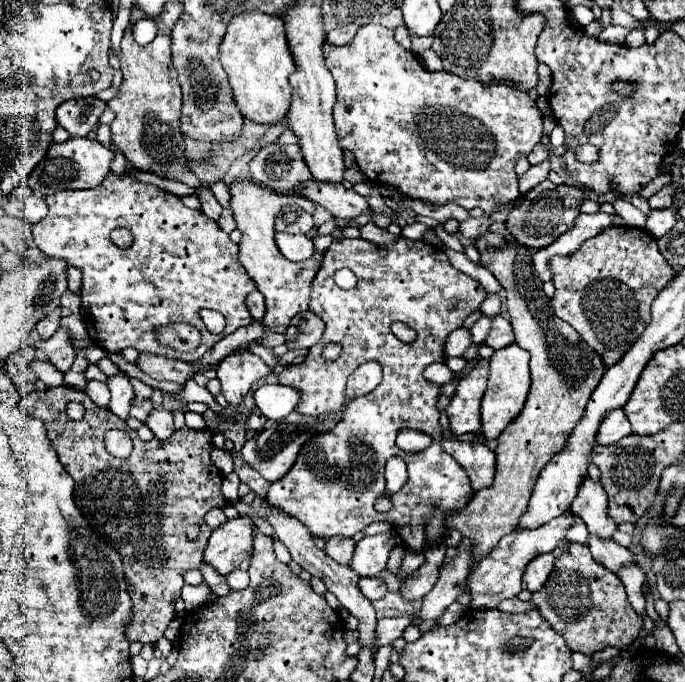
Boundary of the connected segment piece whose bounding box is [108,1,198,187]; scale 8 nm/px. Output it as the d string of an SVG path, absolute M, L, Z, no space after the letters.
M172 1L164 7L164 13L156 17L158 35L150 45L138 45L132 37L132 23L126 27L122 37L122 75L124 81L118 89L118 95L108 101L108 107L116 113L112 121L112 145L124 153L126 161L136 169L146 169L156 173L162 179L174 179L188 187L198 185L196 173L188 167L184 135L180 131L182 117L182 93L178 83L178 73L172 63L170 39L176 21L182 15L182 5Z

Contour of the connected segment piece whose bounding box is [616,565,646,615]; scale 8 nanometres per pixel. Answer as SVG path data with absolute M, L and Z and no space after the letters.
M630 565L630 569L624 569L624 571L616 573L616 575L622 579L632 607L636 611L640 611L640 615L646 613L646 601L644 601L644 595L642 595L642 583L646 579L644 571L638 565Z

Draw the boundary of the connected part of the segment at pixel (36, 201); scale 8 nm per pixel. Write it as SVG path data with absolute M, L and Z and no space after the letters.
M30 195L24 199L24 209L22 209L22 217L28 221L28 223L38 223L46 217L48 213L48 207L44 203L42 197L36 197L36 195Z

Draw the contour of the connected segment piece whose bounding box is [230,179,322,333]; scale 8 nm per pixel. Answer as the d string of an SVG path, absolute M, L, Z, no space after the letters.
M236 179L230 185L230 209L236 219L236 229L242 233L242 239L238 243L238 255L248 273L256 277L258 291L266 297L266 315L262 321L268 329L276 333L284 333L290 325L290 319L308 309L310 285L322 267L322 253L314 253L312 261L292 263L282 257L280 249L276 249L274 217L282 205L288 204L297 204L310 214L315 211L315 203L305 197L282 195L250 179Z

